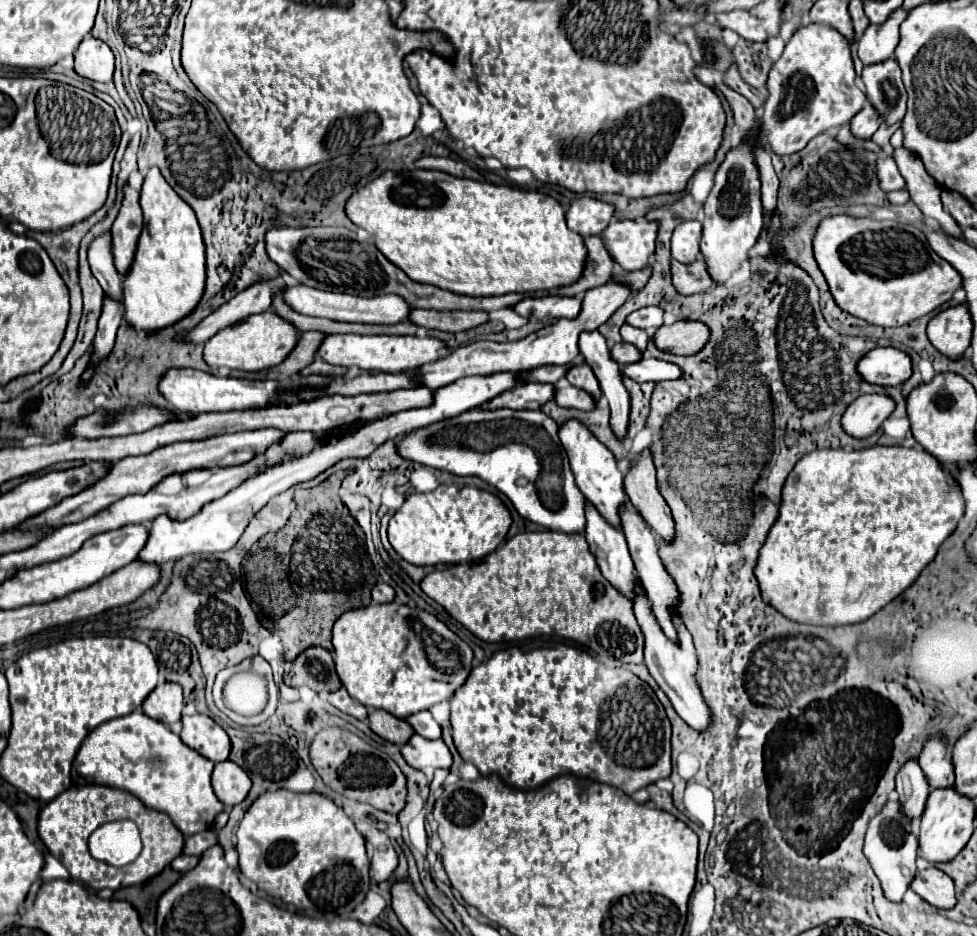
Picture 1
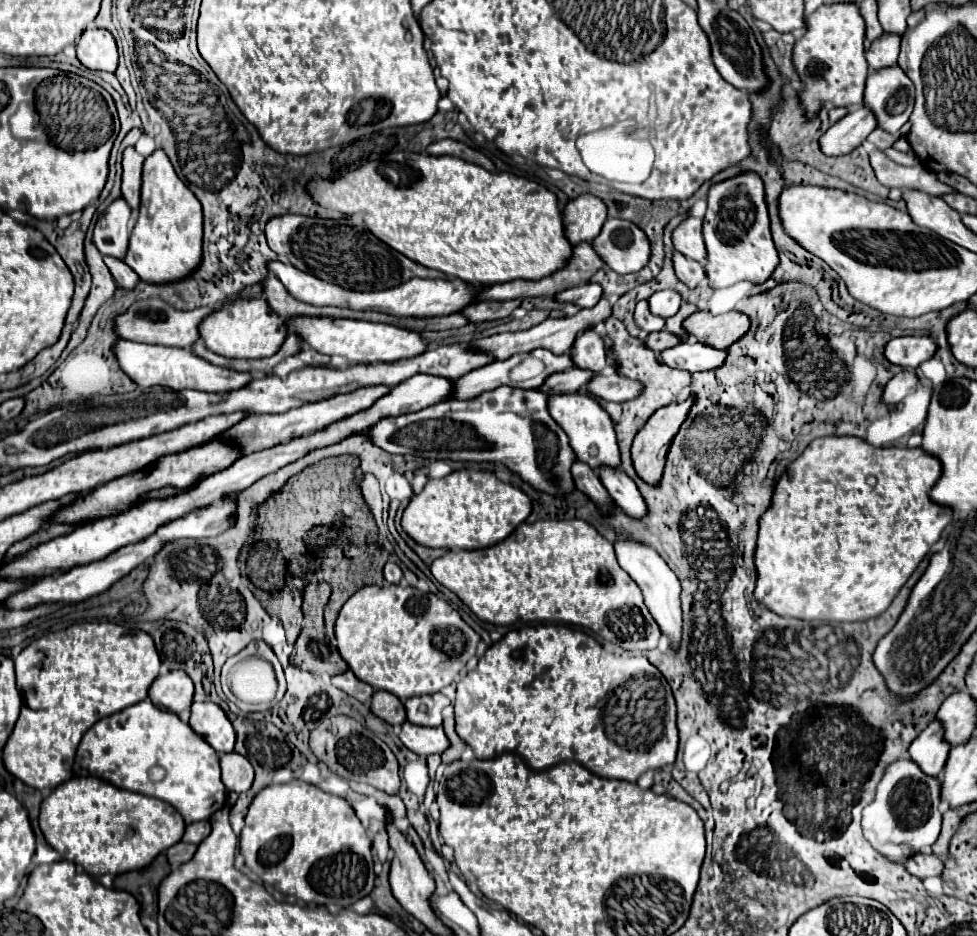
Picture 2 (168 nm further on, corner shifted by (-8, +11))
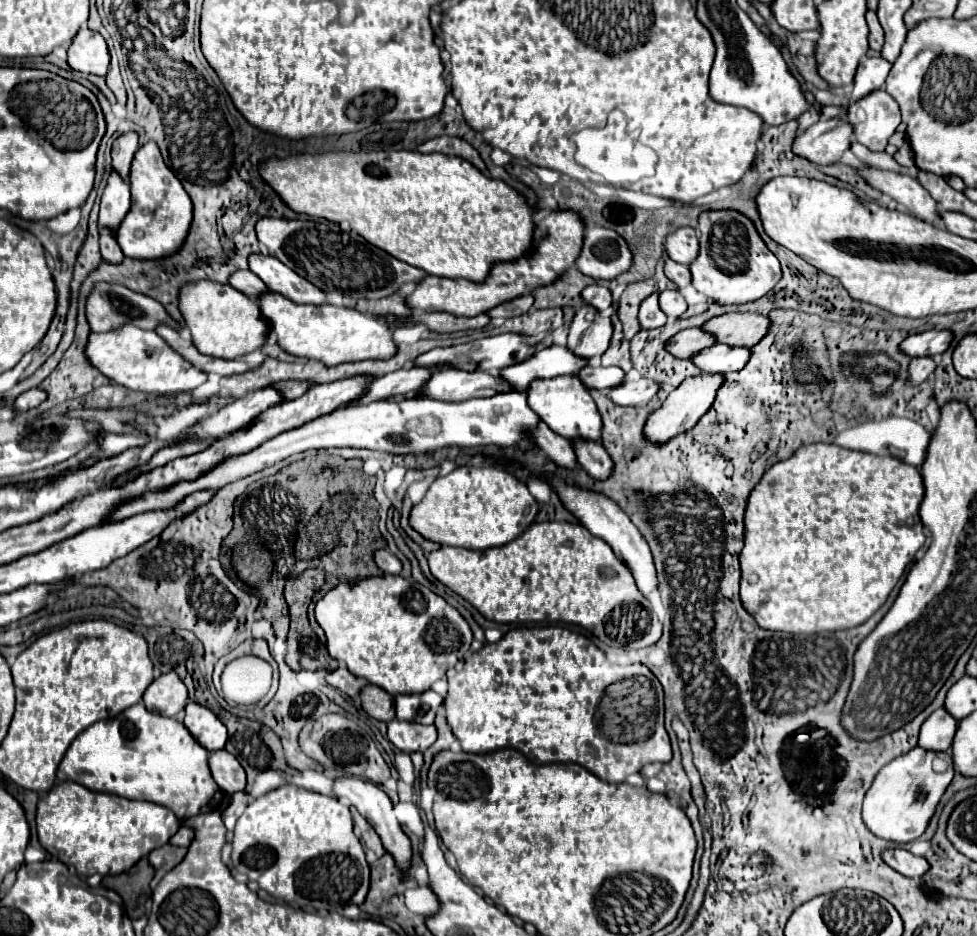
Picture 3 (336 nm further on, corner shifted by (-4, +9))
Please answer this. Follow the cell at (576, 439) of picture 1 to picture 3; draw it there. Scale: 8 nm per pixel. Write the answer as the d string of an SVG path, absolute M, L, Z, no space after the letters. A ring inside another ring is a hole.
M563 375L563 377L549 379L549 381L533 381L527 395L529 395L531 409L535 409L541 421L545 421L549 429L555 431L557 435L569 439L571 443L577 439L585 439L585 441L601 439L601 429L603 429L601 413L593 397L589 395L587 387L575 375Z

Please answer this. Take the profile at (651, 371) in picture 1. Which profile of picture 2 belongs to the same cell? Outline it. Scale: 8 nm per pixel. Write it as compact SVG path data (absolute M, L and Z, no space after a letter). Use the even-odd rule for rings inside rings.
M695 339L685 341L685 343L661 353L661 361L665 365L685 369L691 373L719 369L723 365L723 359L727 359L727 351L707 347L705 343L699 343Z

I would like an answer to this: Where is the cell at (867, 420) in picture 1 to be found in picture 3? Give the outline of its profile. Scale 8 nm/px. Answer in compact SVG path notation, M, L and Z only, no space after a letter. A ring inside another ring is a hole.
M917 357L911 359L909 363L909 375L907 375L907 385L921 385L929 373L933 373L935 361L929 357Z

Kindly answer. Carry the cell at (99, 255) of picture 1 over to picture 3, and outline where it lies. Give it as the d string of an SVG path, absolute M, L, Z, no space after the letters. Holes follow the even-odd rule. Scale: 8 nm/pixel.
M115 171L111 173L107 187L101 197L101 211L99 211L99 227L109 229L113 235L117 235L117 229L123 221L123 217L129 213L129 183L123 181Z

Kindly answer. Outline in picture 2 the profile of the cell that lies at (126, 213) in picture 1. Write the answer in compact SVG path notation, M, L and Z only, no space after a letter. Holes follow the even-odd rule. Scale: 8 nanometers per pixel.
M127 147L123 151L123 185L121 193L127 203L137 211L141 199L141 167L145 157L137 153L135 147Z

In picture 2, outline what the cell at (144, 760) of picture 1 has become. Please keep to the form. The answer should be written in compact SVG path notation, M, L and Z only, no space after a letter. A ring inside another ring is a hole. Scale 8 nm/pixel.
M149 699L135 703L119 713L109 715L109 717L101 719L99 723L95 723L83 735L83 739L77 747L75 773L99 777L119 789L129 789L133 793L141 793L141 795L149 795L149 797L167 801L181 813L185 823L207 821L227 801L227 789L223 787L223 781L221 781L217 751L201 735L195 735L195 731L191 731L191 727L187 723L183 723L175 713L153 707L153 703Z

